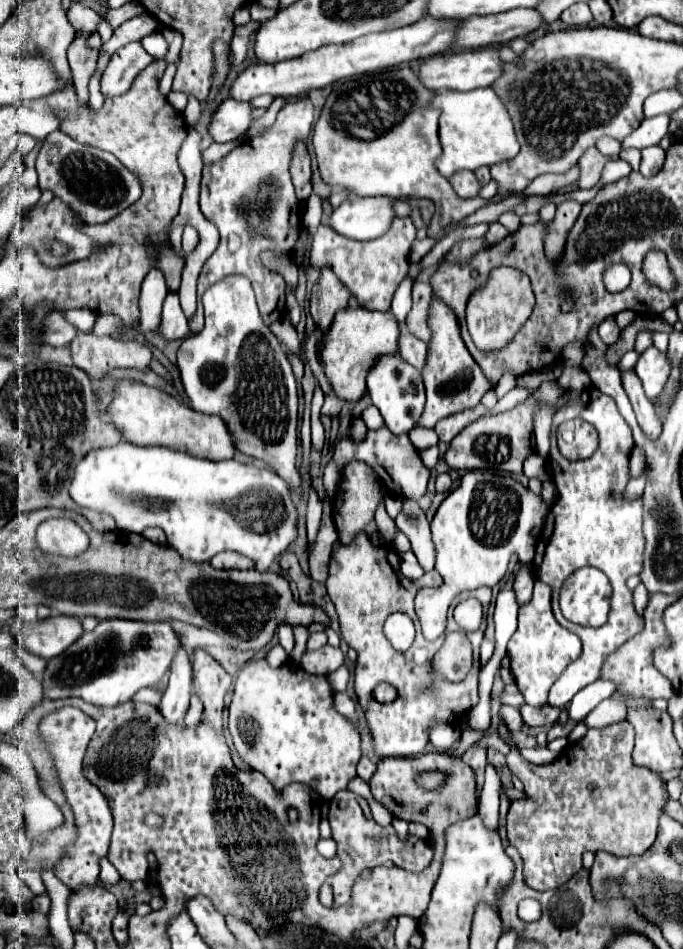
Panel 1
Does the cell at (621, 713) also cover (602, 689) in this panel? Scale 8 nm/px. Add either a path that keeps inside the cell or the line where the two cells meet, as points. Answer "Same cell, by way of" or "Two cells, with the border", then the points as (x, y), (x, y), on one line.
Two cells, with the border (581, 721), (585, 717), (587, 717), (588, 714), (591, 711), (593, 711), (601, 701), (611, 697), (616, 693)

